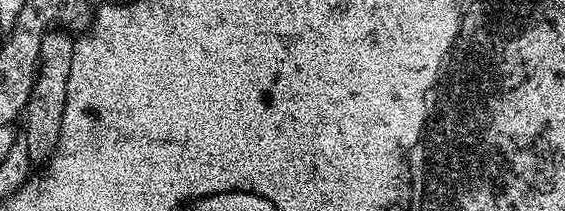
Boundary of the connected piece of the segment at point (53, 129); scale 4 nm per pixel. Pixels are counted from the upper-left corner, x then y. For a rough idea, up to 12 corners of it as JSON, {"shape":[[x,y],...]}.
{"shape":[[54,28],[40,44],[24,111],[31,163],[56,152],[75,39]]}

